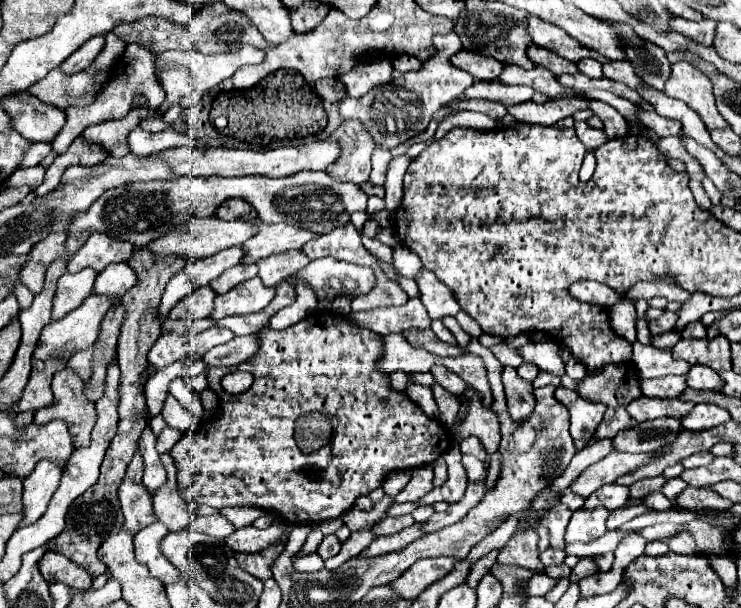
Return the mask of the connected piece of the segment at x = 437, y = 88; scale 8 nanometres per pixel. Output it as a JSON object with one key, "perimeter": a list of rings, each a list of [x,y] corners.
{"perimeter":[[[456,32],[448,34],[436,34],[434,36],[436,52],[432,58],[428,58],[418,72],[406,72],[394,78],[392,84],[384,84],[380,88],[372,88],[362,98],[344,98],[340,118],[342,120],[360,120],[364,126],[368,126],[368,134],[376,142],[376,146],[382,146],[386,150],[410,140],[412,136],[424,132],[432,120],[432,116],[448,102],[452,102],[456,96],[464,92],[464,88],[474,84],[474,78],[452,66],[450,56],[462,50],[460,36]]]}

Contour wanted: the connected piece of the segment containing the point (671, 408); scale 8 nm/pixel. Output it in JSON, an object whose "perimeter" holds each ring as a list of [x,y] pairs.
{"perimeter":[[[640,396],[628,404],[628,414],[636,422],[644,422],[644,420],[654,420],[654,418],[662,418],[662,416],[682,418],[692,408],[694,408],[694,402],[680,402],[678,398],[676,400],[668,400],[668,398],[662,400],[662,398]]]}

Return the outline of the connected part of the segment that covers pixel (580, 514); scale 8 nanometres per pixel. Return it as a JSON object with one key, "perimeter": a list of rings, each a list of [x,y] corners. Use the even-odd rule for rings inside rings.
{"perimeter":[[[604,506],[576,510],[566,530],[566,542],[592,542],[600,538],[606,532],[608,514],[610,510]]]}

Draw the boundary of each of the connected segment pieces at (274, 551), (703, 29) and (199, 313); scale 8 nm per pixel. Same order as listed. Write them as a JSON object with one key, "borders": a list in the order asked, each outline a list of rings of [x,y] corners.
{"borders":[[[[278,542],[274,546],[269,546],[264,552],[258,552],[258,554],[236,554],[236,560],[238,564],[252,576],[260,578],[260,580],[268,580],[272,578],[272,562],[276,560],[276,556],[283,552],[287,542]]],[[[674,17],[669,22],[670,30],[681,33],[704,46],[712,46],[716,24],[718,22],[708,20],[708,18],[704,18],[702,22],[694,22]]],[[[200,286],[196,288],[196,292],[190,292],[184,300],[180,300],[172,310],[170,310],[170,318],[176,320],[202,320],[202,318],[210,318],[212,312],[212,304],[214,304],[216,292],[210,286]]]]}

